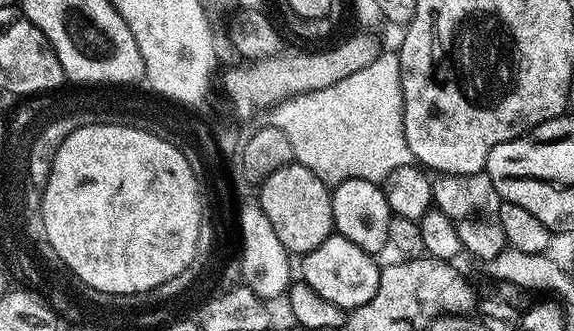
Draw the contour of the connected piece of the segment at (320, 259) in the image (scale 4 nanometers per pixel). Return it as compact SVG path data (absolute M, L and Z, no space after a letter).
M333 233L324 244L309 250L301 255L302 274L301 281L307 282L324 300L332 300L344 311L351 311L360 304L368 304L372 296L376 296L376 288L380 284L381 269L375 255L364 252L364 248L356 248L352 240L348 240L343 234Z

